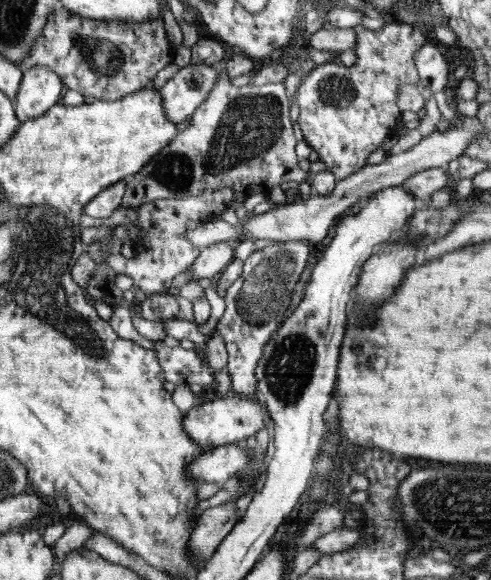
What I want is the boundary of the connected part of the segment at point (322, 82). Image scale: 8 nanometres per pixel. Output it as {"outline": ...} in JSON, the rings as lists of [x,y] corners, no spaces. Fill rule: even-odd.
{"outline":[[[360,24],[352,28],[357,32],[356,62],[350,67],[330,61],[315,66],[300,83],[298,99],[296,99],[300,107],[297,123],[302,130],[303,139],[320,154],[322,161],[337,180],[346,179],[364,168],[366,157],[372,151],[376,151],[380,143],[396,129],[398,117],[402,115],[398,108],[398,89],[400,85],[416,86],[420,83],[415,55],[424,45],[429,44],[424,31],[406,24],[384,24],[378,31],[369,31]]]}

